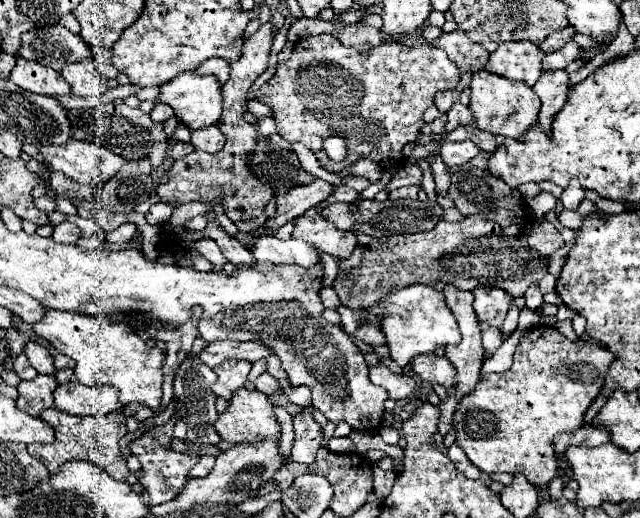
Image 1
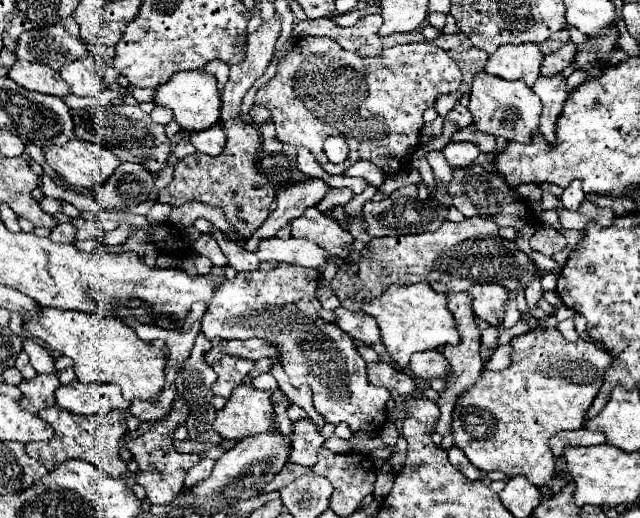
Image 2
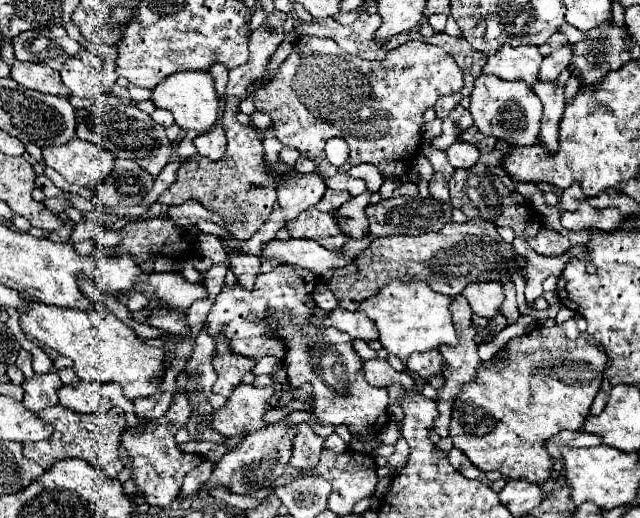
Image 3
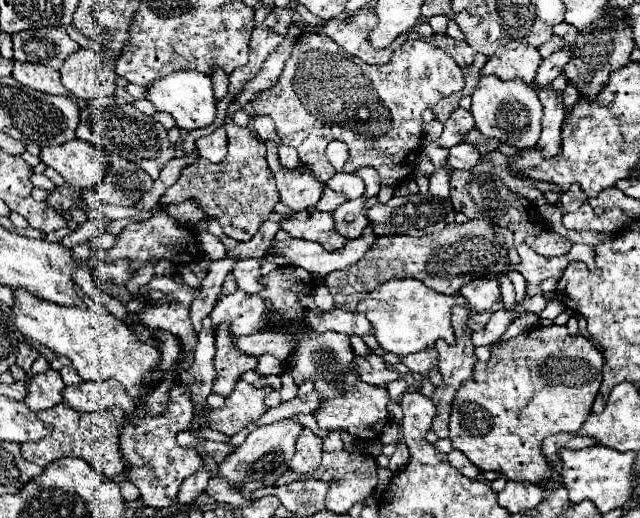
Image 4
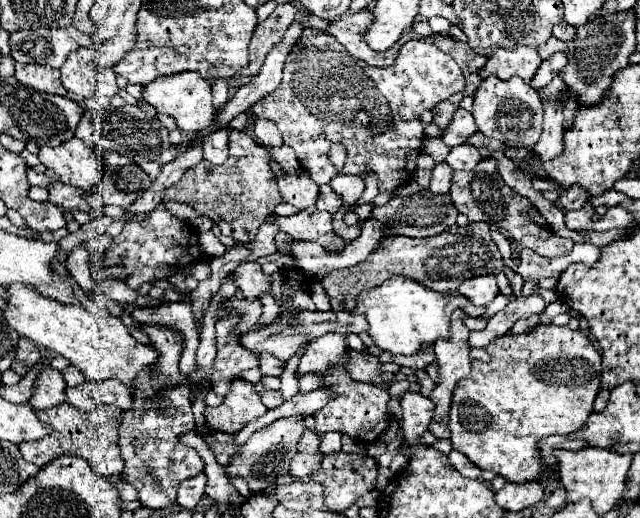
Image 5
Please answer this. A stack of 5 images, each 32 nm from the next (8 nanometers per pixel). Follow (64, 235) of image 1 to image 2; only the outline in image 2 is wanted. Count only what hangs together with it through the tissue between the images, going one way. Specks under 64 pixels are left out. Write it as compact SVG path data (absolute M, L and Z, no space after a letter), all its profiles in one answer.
M60 224L60 226L56 226L54 230L52 230L52 234L50 234L50 238L54 238L56 242L74 242L72 238L74 238L74 224Z

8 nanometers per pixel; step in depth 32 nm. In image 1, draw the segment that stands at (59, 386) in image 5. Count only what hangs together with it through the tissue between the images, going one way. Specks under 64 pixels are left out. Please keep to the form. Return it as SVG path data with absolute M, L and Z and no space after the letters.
M36 376L34 380L22 380L16 388L20 392L16 404L30 416L38 416L42 410L54 404L54 388L58 386L56 376Z

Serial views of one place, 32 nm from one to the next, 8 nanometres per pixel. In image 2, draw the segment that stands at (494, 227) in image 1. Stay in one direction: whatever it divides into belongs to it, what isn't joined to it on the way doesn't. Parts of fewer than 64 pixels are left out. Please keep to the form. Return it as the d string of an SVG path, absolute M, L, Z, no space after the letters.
M474 216L460 224L444 222L436 232L372 238L362 250L358 264L346 264L338 268L330 288L338 296L340 306L348 310L360 310L364 300L380 296L388 284L426 282L436 292L444 294L464 292L472 284L502 284L516 290L518 280L522 280L522 286L528 286L532 280L532 268L530 256L520 252L512 240L504 240L498 234L496 222Z

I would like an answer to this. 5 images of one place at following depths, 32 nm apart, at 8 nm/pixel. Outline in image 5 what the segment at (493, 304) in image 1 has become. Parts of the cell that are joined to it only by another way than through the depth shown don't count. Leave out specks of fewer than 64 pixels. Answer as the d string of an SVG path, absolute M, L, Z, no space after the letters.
M476 276L470 278L466 282L462 282L458 286L458 290L470 298L476 306L488 306L494 296L498 294L498 286L496 286L496 278L494 276Z

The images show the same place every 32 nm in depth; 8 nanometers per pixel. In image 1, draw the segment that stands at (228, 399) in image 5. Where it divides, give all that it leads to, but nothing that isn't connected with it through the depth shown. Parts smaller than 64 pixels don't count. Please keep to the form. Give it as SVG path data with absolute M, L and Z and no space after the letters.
M240 388L234 392L234 400L228 402L226 412L218 414L214 430L222 440L240 444L254 442L256 438L280 436L280 424L274 416L272 402L264 392Z

